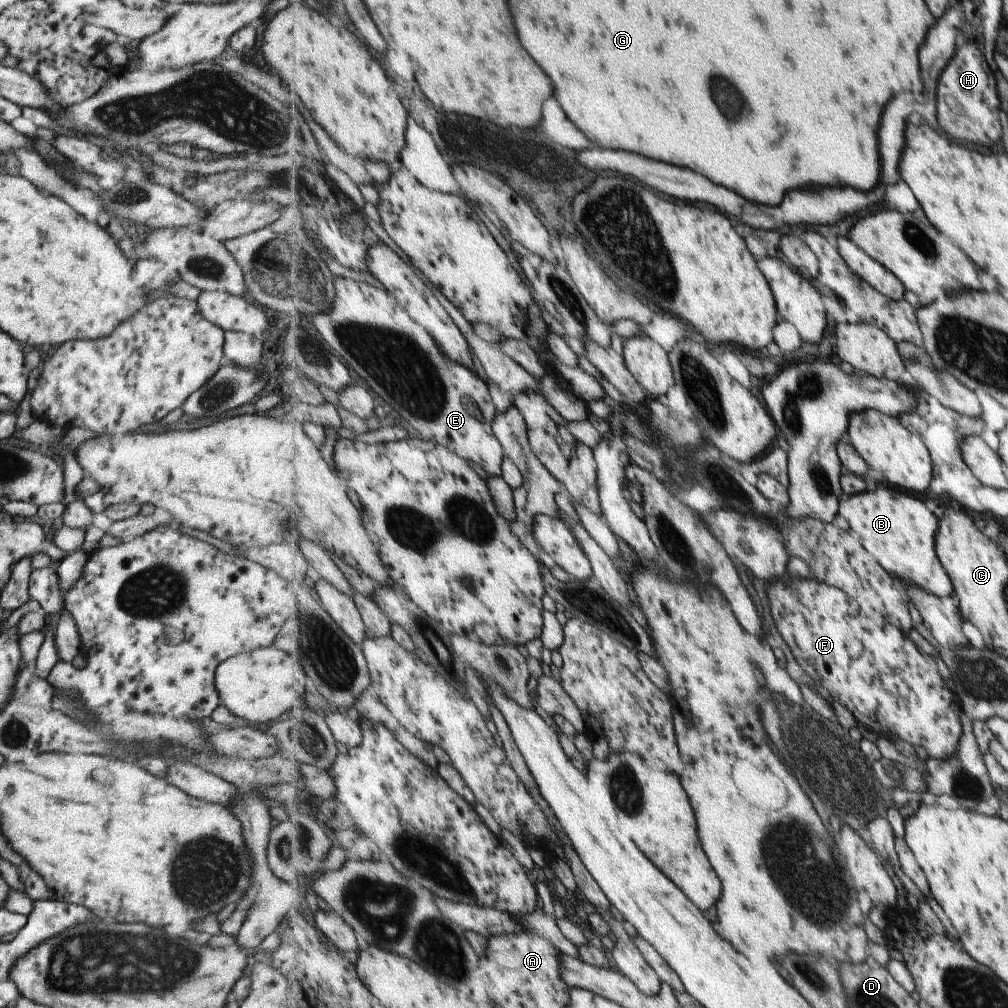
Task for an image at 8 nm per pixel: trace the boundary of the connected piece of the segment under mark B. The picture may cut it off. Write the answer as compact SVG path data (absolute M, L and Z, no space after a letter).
M896 488L850 494L839 504L834 524L858 536L879 564L894 576L902 591L905 591L907 583L915 583L938 597L953 594L952 578L936 551L939 520L923 499Z

